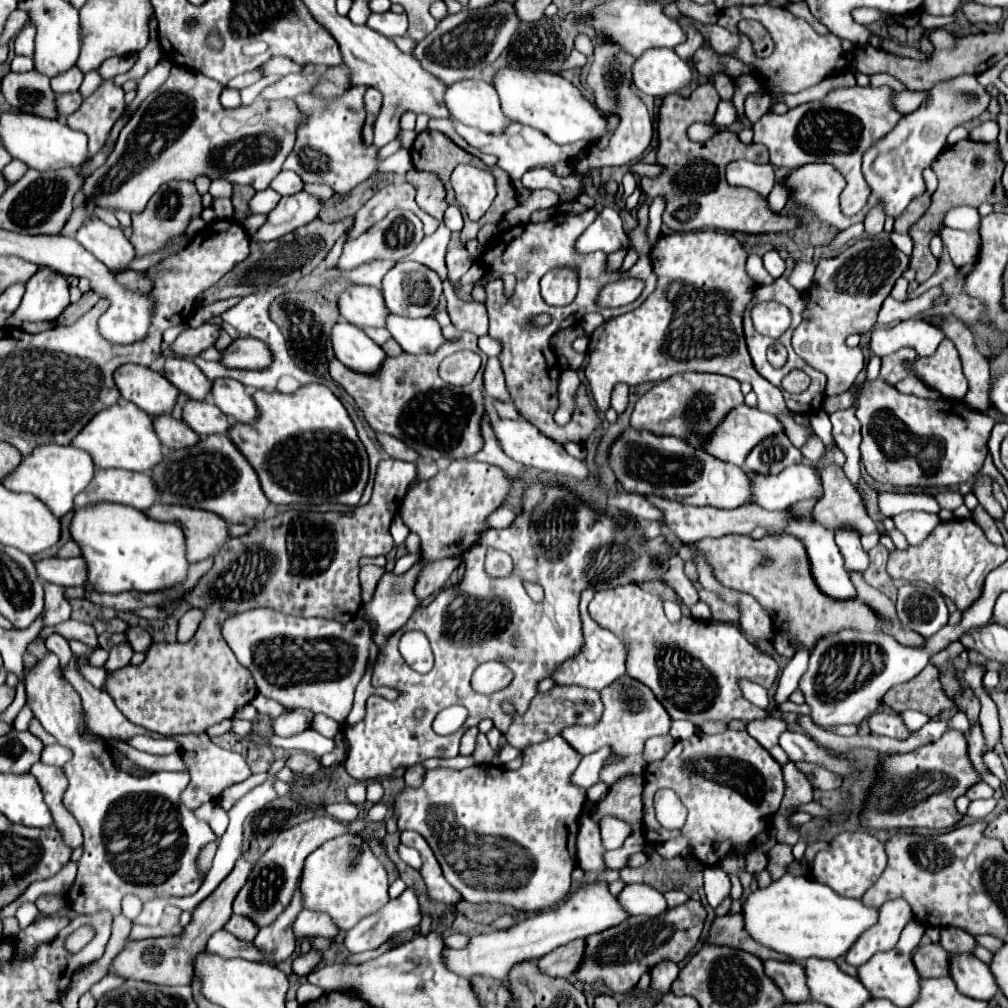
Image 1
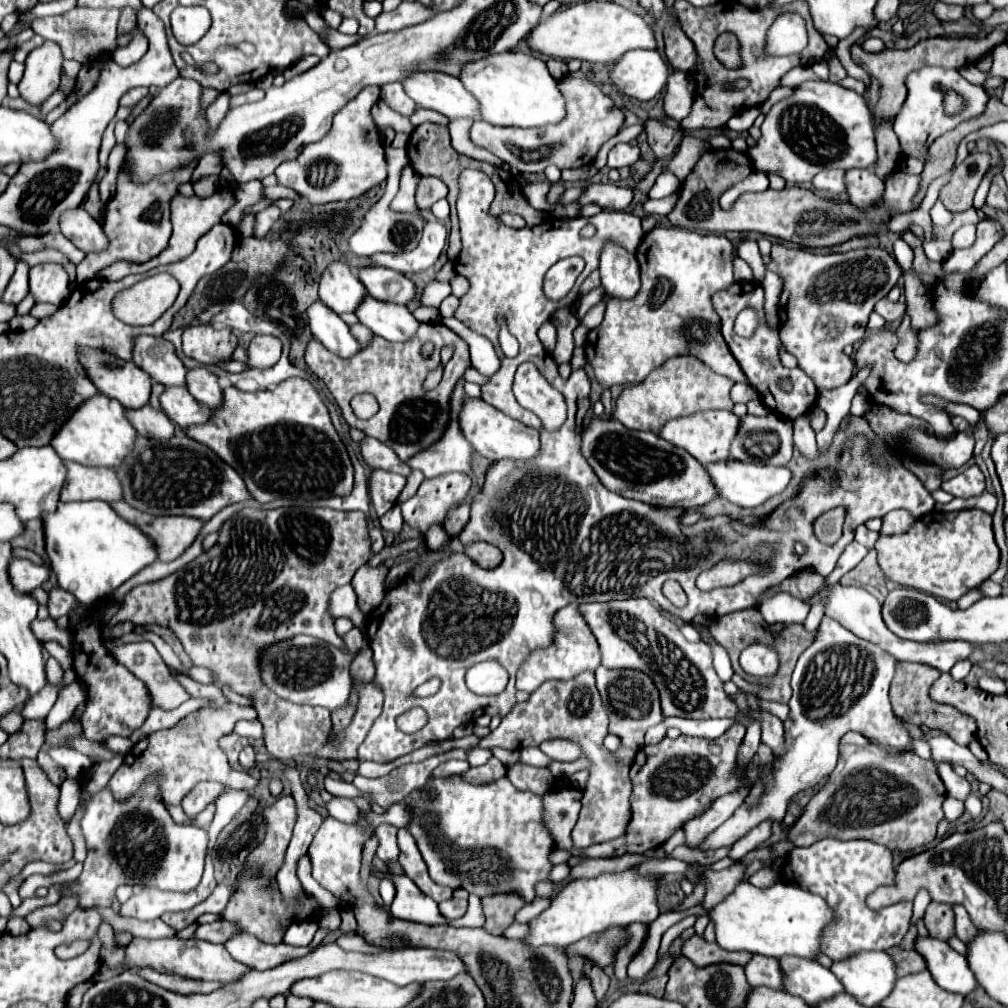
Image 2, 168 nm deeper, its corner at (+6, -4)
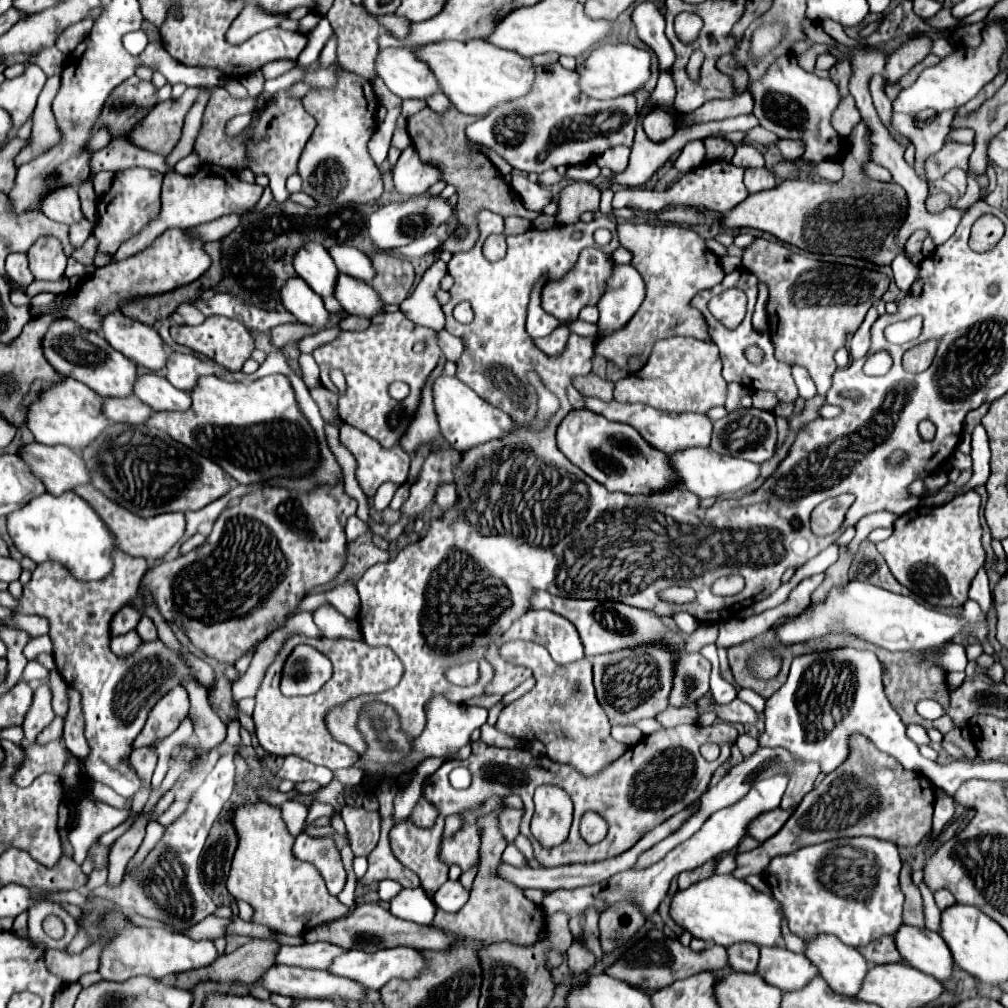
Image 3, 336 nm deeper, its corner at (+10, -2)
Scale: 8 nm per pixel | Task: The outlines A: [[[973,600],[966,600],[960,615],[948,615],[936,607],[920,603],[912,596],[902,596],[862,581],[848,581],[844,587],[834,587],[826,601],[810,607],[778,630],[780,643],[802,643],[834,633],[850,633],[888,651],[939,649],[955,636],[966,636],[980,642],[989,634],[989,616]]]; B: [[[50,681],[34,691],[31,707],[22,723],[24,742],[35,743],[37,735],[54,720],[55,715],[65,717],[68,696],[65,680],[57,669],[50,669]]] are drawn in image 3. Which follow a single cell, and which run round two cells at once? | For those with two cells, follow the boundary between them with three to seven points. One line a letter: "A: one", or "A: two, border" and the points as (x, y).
A: one
B: two, border (48, 683), (47, 685), (51, 693), (51, 706), (56, 714)

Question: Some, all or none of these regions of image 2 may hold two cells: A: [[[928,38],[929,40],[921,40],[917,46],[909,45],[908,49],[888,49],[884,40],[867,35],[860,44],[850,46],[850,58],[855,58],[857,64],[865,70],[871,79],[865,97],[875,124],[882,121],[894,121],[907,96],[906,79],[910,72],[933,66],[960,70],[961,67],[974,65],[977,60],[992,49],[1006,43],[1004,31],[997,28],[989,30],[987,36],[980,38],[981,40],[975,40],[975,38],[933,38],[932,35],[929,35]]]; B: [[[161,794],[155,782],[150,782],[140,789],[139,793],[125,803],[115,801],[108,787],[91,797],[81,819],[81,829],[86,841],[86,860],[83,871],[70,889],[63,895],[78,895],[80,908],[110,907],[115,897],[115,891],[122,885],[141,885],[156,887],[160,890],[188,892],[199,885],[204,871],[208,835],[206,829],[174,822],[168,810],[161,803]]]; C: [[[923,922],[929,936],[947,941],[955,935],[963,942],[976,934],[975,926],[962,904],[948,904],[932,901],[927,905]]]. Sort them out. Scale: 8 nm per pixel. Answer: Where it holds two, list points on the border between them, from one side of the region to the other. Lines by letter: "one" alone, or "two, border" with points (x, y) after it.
A: two, border (859, 44), (863, 50), (869, 53), (876, 53), (887, 48)
B: one
C: two, border (952, 906), (953, 920), (954, 934)

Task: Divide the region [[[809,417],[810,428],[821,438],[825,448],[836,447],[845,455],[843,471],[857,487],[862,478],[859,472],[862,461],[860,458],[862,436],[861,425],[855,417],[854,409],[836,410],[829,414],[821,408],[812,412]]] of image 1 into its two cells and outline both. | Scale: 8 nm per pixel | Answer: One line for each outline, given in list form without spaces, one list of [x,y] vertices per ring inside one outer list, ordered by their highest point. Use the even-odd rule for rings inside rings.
[[[822,408],[812,412],[811,415],[809,415],[810,428],[812,428],[814,433],[821,438],[821,441],[823,442],[826,449],[835,447],[835,439],[832,436],[833,429],[829,415],[830,414],[825,412]]]
[[[853,408],[836,410],[830,413],[829,418],[835,447],[845,455],[846,462],[842,466],[843,471],[845,475],[848,475],[851,483],[857,487],[857,483],[862,478],[859,472],[862,461],[860,458],[861,425],[858,418],[855,417]]]

